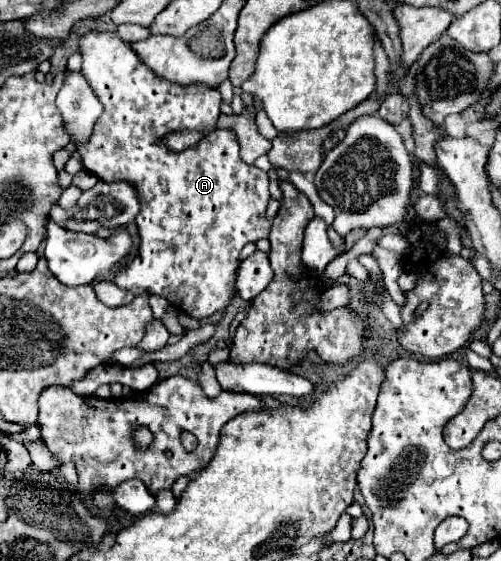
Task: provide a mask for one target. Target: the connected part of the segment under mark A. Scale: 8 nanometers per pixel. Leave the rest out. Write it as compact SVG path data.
M88 33L80 39L80 53L84 59L82 75L104 105L90 139L86 143L78 143L82 165L104 183L130 183L138 191L138 201L142 205L136 217L140 233L138 255L124 267L124 271L116 273L114 283L134 295L160 295L194 319L204 319L216 311L224 311L236 295L236 273L240 267L238 255L242 247L246 243L256 243L270 233L270 221L266 219L266 205L270 201L268 175L240 159L240 145L232 133L208 133L198 145L184 153L174 153L160 145L160 139L168 133L182 129L204 131L214 125L220 115L222 101L218 89L204 85L178 85L162 77L154 77L154 73L138 61L136 53L114 33Z

